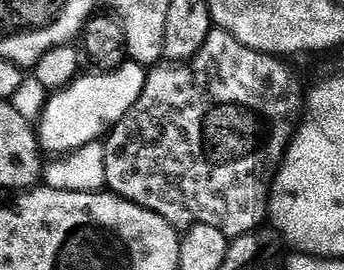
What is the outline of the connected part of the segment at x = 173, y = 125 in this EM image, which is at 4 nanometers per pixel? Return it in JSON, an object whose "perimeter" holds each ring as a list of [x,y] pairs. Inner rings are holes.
{"perimeter":[[[217,28],[211,29],[208,40],[204,40],[204,48],[200,48],[200,52],[196,52],[196,56],[181,64],[159,64],[147,73],[146,83],[144,84],[144,92],[140,92],[140,100],[136,100],[136,104],[132,104],[132,108],[124,116],[124,120],[120,120],[114,126],[114,129],[106,135],[104,145],[104,176],[109,193],[116,194],[118,197],[136,203],[140,208],[148,208],[148,212],[156,212],[160,216],[164,216],[164,220],[168,220],[168,224],[172,224],[175,228],[189,228],[196,224],[212,224],[212,228],[220,228],[220,232],[224,232],[224,236],[228,239],[239,238],[248,232],[259,229],[267,221],[270,212],[270,190],[274,186],[274,177],[278,175],[278,170],[282,166],[283,160],[286,159],[286,150],[290,146],[290,142],[294,138],[294,133],[298,131],[298,127],[302,121],[304,113],[304,86],[298,83],[298,78],[285,66],[281,57],[273,54],[265,54],[264,52],[256,52],[252,48],[248,48],[248,44],[240,44],[240,40],[236,40],[236,36],[232,36],[226,30]]]}

